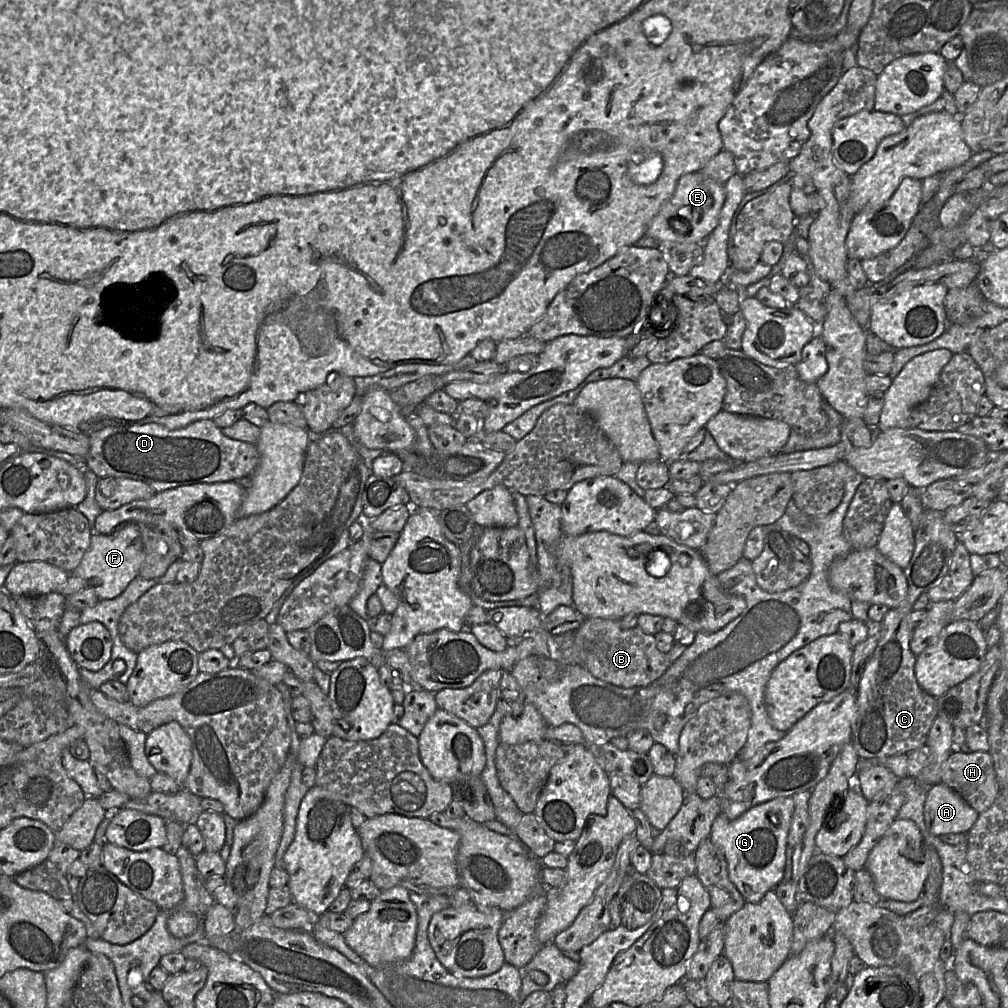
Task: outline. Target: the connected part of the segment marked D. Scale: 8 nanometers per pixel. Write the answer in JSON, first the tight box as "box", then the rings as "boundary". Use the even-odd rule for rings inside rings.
{"box":[85,419,260,493],"boundary":[[[211,419],[198,420],[175,430],[154,422],[108,426],[90,434],[89,440],[90,449],[85,457],[85,464],[99,478],[122,477],[138,480],[149,485],[156,493],[181,486],[230,482],[250,476],[260,459],[255,444],[227,437]]]}

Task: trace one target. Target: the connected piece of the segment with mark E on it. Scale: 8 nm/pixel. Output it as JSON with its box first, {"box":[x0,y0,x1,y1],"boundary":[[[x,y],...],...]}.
{"box":[646,171,725,251],"boundary":[[[700,171],[687,173],[679,179],[673,195],[652,219],[646,234],[656,239],[660,243],[657,248],[664,251],[674,244],[703,244],[716,228],[725,200],[725,185],[703,175]]]}

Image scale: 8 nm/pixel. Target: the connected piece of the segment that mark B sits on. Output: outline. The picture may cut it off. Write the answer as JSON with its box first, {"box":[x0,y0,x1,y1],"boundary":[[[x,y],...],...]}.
{"box":[574,618,672,688],"boundary":[[[587,618],[574,631],[577,665],[581,665],[596,678],[623,688],[647,686],[662,676],[672,662],[656,645],[654,635],[636,626],[623,629],[619,620]]]}

